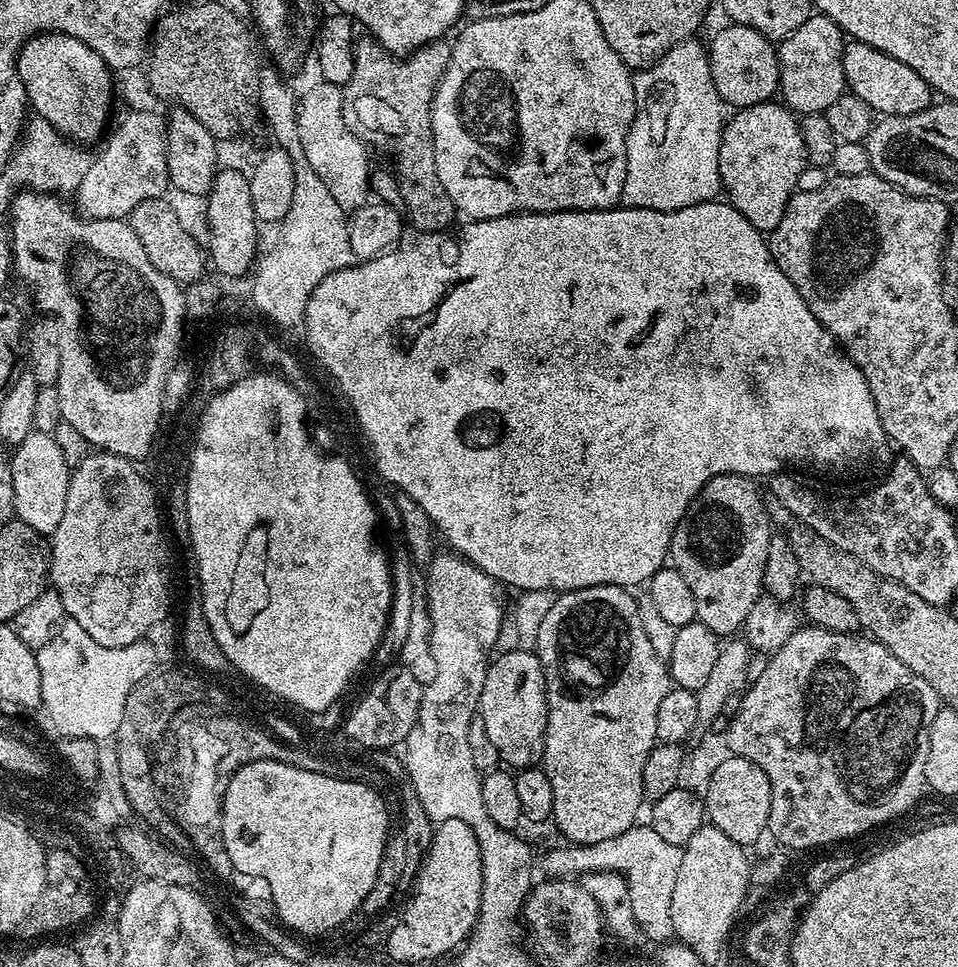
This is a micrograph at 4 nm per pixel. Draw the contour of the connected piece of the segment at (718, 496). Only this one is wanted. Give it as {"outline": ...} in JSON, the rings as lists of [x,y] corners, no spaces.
{"outline":[[[716,476],[696,495],[690,515],[684,516],[672,535],[670,564],[686,578],[690,591],[694,593],[696,620],[710,626],[721,638],[731,637],[745,627],[750,610],[765,591],[764,571],[770,538],[774,528],[769,523],[765,508],[765,497],[755,488],[747,476]]]}

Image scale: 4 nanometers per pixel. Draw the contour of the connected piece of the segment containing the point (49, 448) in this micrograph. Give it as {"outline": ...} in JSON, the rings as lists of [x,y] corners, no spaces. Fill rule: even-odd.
{"outline":[[[33,430],[27,440],[17,445],[10,456],[12,465],[12,481],[14,482],[15,515],[26,526],[38,530],[40,535],[51,537],[54,530],[58,530],[58,522],[62,522],[62,510],[66,510],[68,497],[68,482],[70,479],[70,465],[68,459],[58,448],[55,435],[39,430]]]}

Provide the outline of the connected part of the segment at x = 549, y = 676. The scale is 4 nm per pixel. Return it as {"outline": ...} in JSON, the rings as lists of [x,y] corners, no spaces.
{"outline":[[[615,584],[557,595],[536,635],[534,651],[540,659],[548,691],[542,767],[554,790],[551,819],[556,820],[569,845],[603,842],[630,830],[637,823],[640,803],[646,800],[642,770],[646,758],[650,758],[650,750],[658,743],[658,706],[674,685],[667,663],[654,654],[646,639],[640,606],[632,595]]]}

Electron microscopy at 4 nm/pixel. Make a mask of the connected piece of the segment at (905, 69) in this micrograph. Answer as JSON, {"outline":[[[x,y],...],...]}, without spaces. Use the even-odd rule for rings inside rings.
{"outline":[[[849,39],[844,45],[842,70],[845,72],[847,91],[862,98],[862,102],[870,105],[873,113],[881,117],[914,114],[933,103],[934,93],[925,80],[914,70],[910,70],[906,62],[898,62],[898,58],[890,58],[890,54],[874,50],[874,46]]]}

